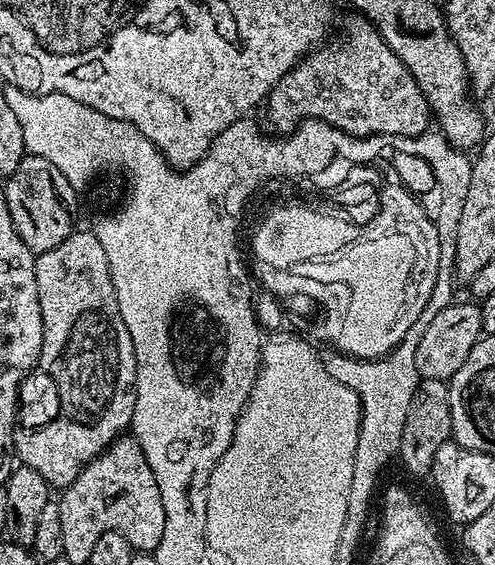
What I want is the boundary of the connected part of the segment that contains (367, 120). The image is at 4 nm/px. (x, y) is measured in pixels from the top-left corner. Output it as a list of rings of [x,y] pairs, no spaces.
[[[354,18],[348,21],[340,39],[332,38],[326,45],[314,48],[299,60],[299,64],[292,71],[285,73],[281,81],[277,81],[277,85],[265,100],[267,115],[271,118],[272,125],[279,130],[276,132],[290,132],[296,125],[308,119],[320,119],[330,127],[336,127],[344,135],[353,136],[416,136],[432,126],[433,112],[421,93],[417,80],[397,57],[397,53],[389,49],[381,33],[368,19]]]

